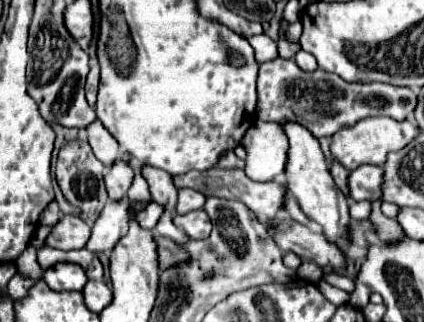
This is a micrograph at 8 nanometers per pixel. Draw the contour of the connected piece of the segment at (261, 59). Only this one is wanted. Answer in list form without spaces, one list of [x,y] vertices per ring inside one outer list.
[[[256,35],[256,37],[250,37],[248,43],[254,47],[254,53],[256,53],[256,61],[258,65],[270,61],[270,59],[276,59],[278,57],[278,51],[276,51],[276,41],[272,41],[268,35]]]

